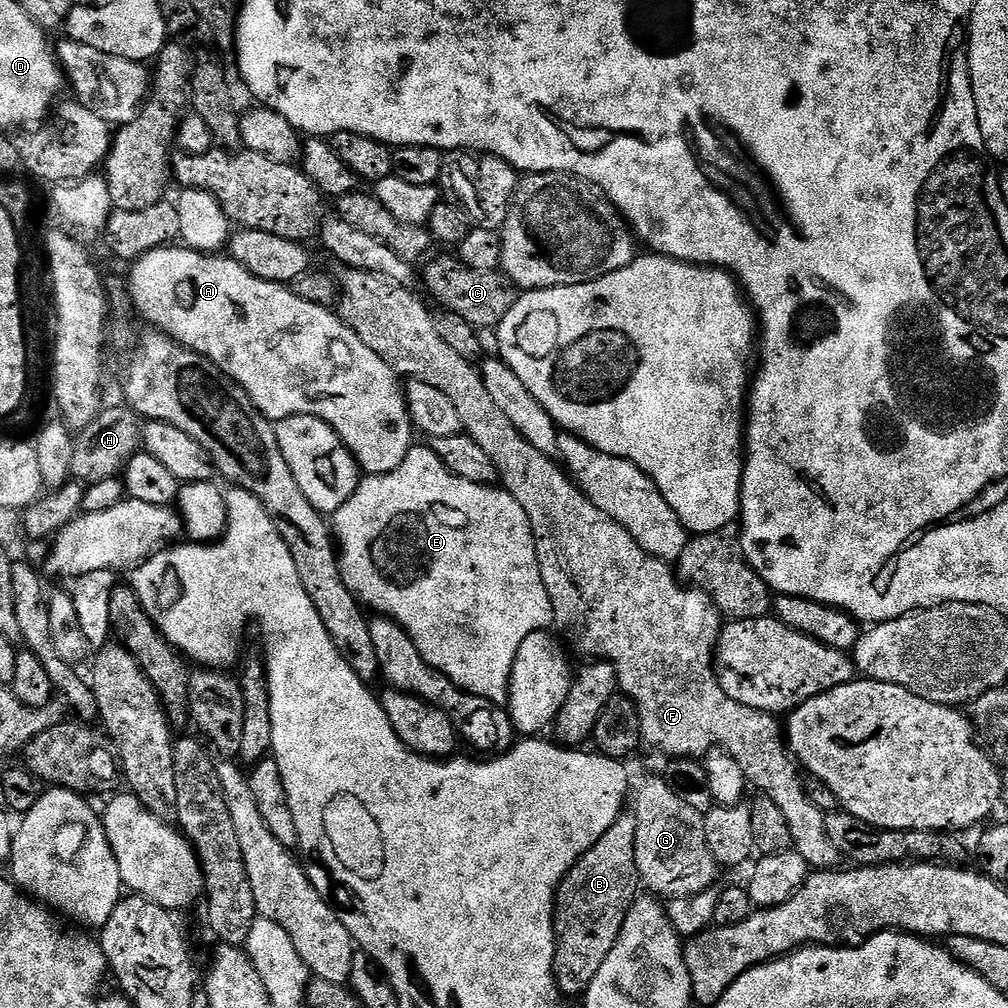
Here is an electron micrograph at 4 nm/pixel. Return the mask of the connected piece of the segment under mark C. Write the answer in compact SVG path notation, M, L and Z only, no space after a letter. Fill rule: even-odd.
M455 255L429 259L422 268L422 280L432 291L441 309L466 318L477 330L495 329L506 318L518 295L516 283L503 270L482 270L466 266Z

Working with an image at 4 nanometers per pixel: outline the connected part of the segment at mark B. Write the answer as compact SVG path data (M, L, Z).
M621 814L614 826L578 858L556 890L554 974L565 997L583 997L590 982L594 982L594 974L606 962L606 954L614 950L618 934L622 934L622 922L626 922L626 914L642 888L636 869L637 838L635 815Z

